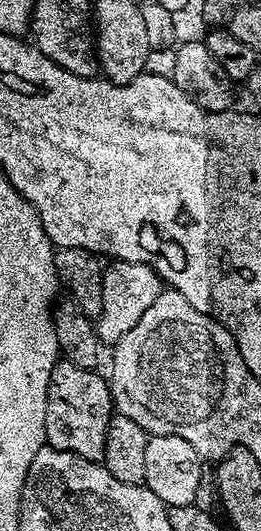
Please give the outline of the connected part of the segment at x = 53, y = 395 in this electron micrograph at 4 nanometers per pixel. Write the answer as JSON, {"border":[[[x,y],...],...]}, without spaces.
{"border":[[[65,359],[55,365],[46,396],[46,445],[52,449],[68,451],[89,461],[101,462],[104,439],[112,416],[110,387],[105,376],[94,369],[76,367]]]}

